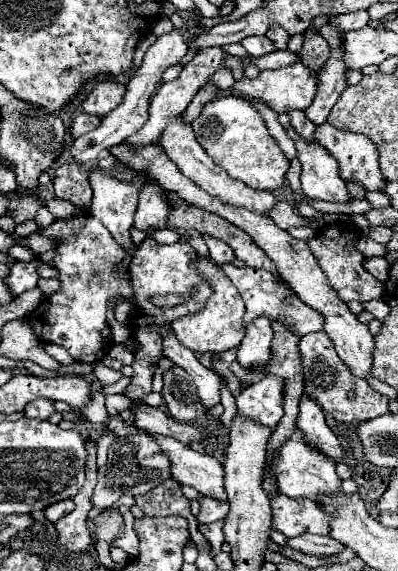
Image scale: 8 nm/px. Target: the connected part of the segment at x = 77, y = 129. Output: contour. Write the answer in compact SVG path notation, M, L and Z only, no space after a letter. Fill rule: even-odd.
M82 113L82 115L78 115L74 121L72 121L72 137L74 139L78 139L80 135L84 135L84 133L88 133L88 131L92 131L92 129L96 129L100 125L100 117L86 117L86 113Z

